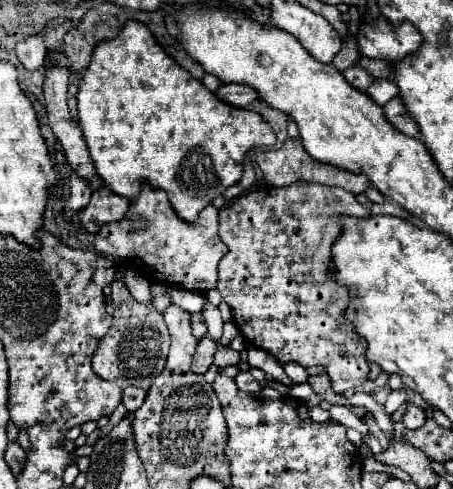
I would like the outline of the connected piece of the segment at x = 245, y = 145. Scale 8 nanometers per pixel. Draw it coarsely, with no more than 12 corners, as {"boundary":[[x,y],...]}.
{"boundary":[[127,22],[77,94],[97,174],[187,222],[275,132]]}

